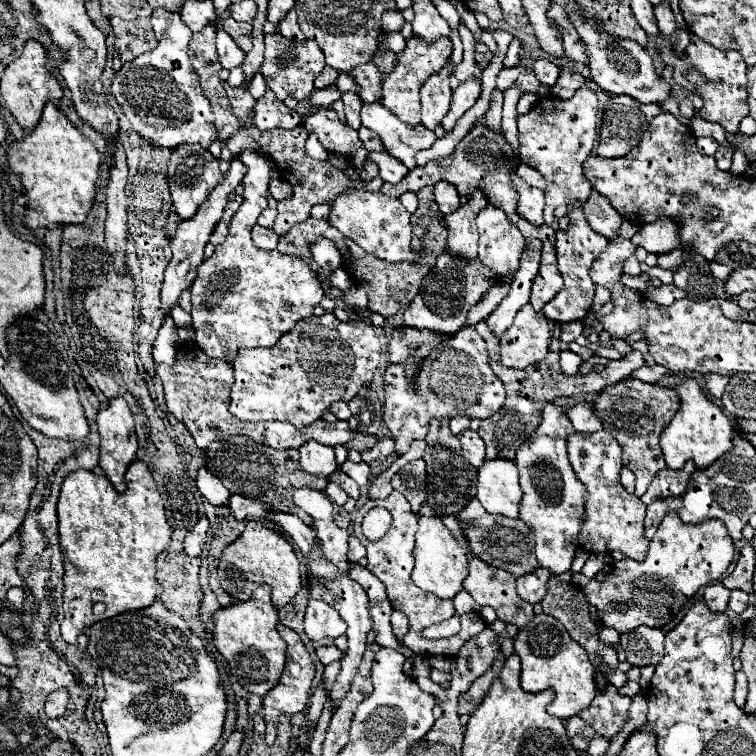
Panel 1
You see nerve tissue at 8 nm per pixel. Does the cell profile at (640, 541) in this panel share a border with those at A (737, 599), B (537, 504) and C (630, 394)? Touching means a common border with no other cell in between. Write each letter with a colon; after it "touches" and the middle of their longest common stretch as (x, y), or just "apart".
A: apart
B: touches (581, 482)
C: touches (617, 442)

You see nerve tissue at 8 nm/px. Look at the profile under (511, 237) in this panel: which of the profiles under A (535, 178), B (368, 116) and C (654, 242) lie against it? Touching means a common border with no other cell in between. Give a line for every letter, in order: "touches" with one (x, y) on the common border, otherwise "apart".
A: apart
B: apart
C: apart

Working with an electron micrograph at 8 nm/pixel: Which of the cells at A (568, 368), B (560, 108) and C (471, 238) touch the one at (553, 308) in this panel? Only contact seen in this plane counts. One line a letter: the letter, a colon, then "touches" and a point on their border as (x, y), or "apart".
A: apart
B: touches (575, 201)
C: apart

